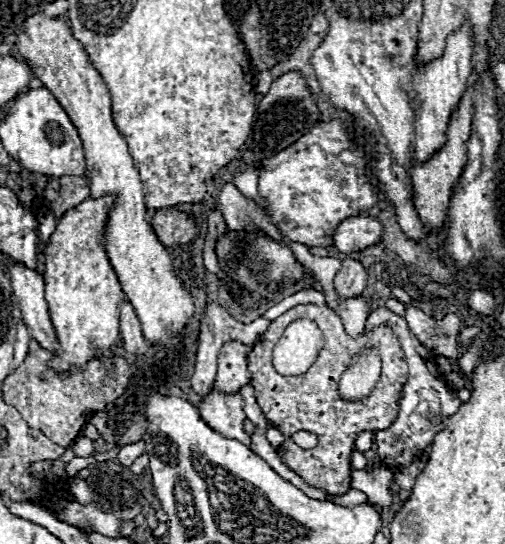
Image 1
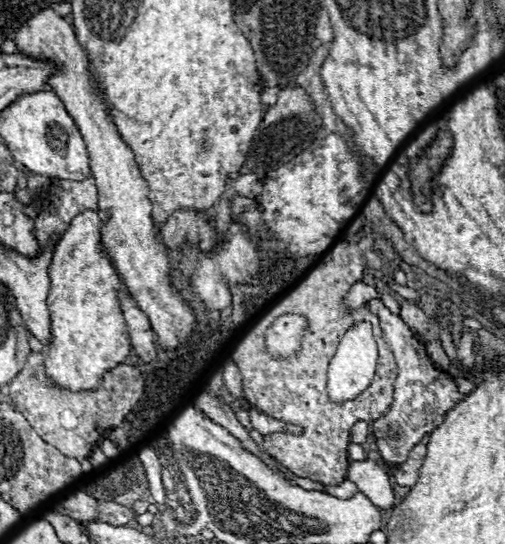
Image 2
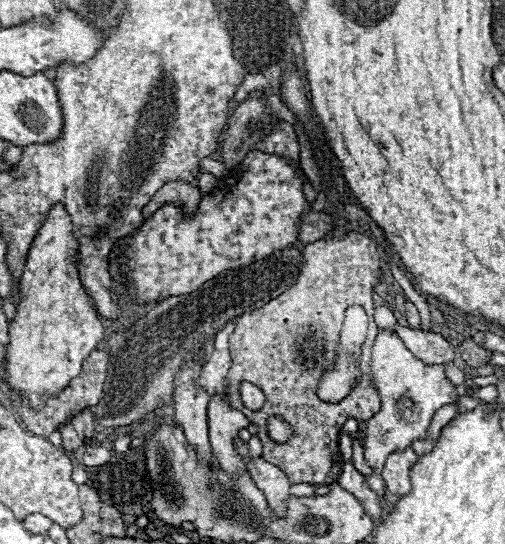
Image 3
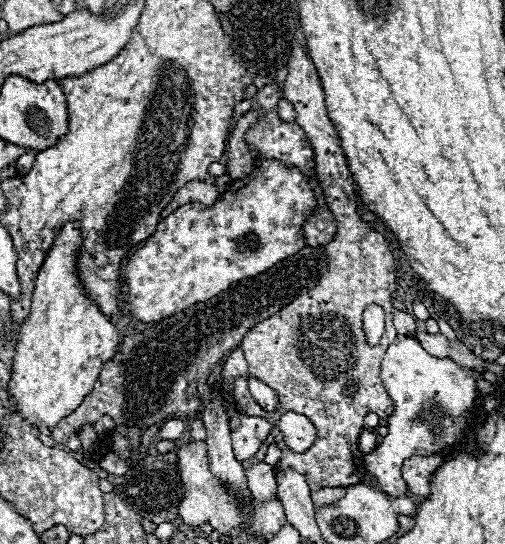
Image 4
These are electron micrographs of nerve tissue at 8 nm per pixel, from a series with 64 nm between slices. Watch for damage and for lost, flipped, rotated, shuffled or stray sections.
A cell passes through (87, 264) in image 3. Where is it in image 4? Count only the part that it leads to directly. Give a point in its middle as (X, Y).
(141, 128)

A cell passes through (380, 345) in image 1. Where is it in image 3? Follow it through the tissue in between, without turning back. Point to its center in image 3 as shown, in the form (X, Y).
(284, 348)

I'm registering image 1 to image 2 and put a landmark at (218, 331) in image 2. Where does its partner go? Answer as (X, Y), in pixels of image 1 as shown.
(202, 314)

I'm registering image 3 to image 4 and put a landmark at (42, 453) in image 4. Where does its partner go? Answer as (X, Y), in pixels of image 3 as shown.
(23, 443)

